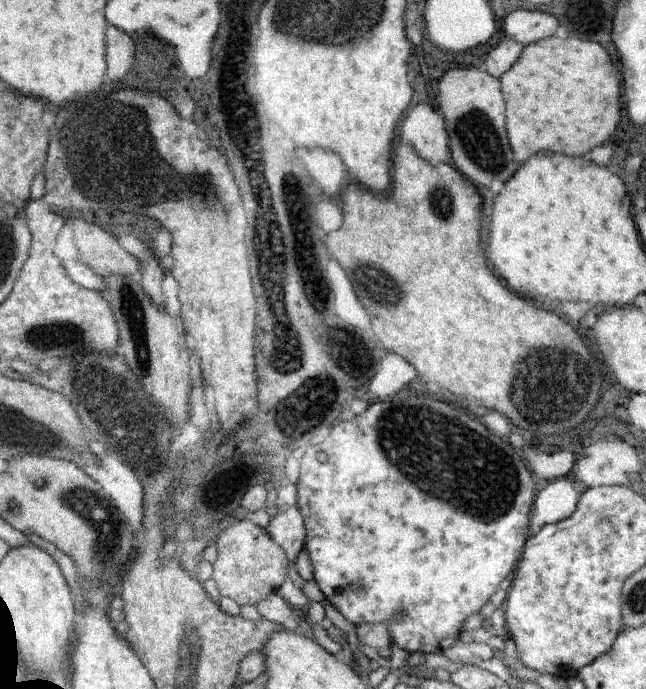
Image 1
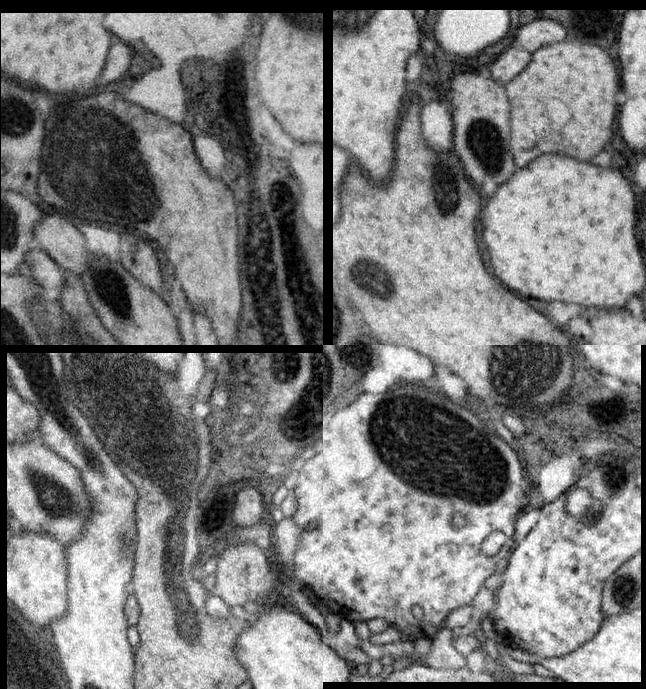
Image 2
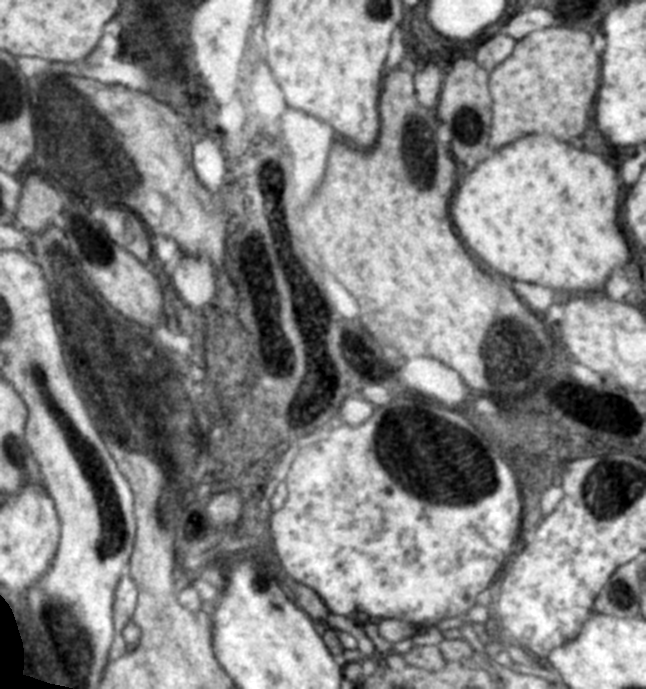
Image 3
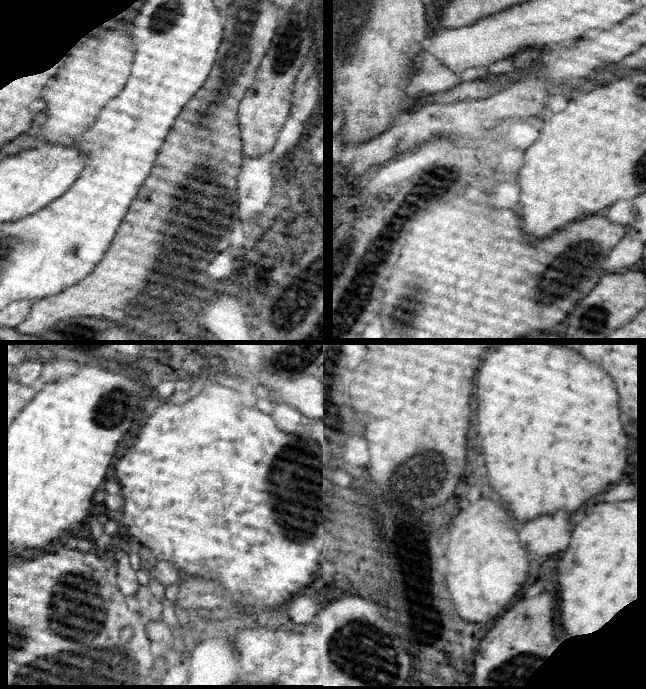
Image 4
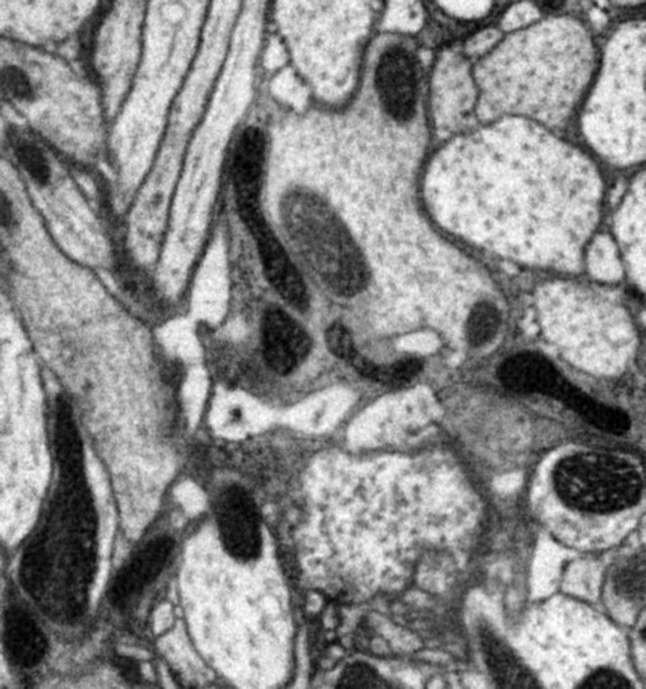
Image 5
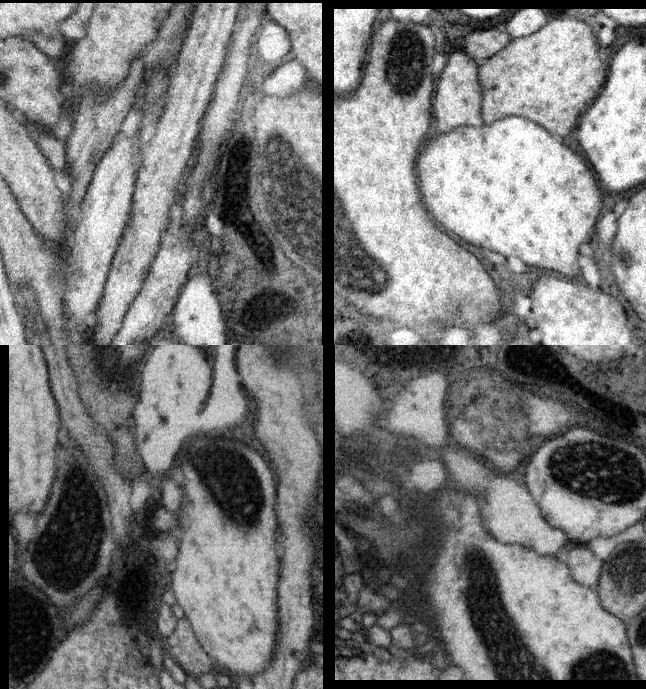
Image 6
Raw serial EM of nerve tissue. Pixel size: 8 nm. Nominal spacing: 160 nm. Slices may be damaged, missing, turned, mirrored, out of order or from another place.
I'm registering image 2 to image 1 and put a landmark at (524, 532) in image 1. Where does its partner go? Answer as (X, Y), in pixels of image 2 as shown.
(519, 525)

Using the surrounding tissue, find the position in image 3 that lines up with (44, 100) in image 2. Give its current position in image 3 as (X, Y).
(44, 87)

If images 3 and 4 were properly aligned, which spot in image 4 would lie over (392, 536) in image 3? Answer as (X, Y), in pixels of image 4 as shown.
(216, 509)

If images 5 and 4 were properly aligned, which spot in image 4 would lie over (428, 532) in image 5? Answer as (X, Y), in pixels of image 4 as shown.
(240, 535)

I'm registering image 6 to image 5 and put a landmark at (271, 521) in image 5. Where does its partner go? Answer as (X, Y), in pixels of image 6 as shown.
(280, 520)

